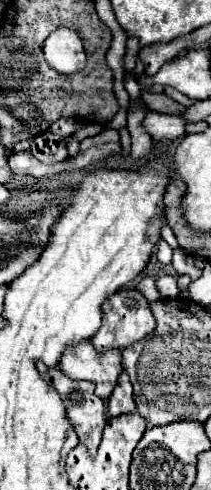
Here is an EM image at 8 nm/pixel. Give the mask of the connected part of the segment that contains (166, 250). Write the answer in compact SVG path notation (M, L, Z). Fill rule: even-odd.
M160 239L160 241L156 243L156 257L158 257L158 261L164 263L164 265L168 265L170 259L172 259L172 247L166 245L164 239Z

